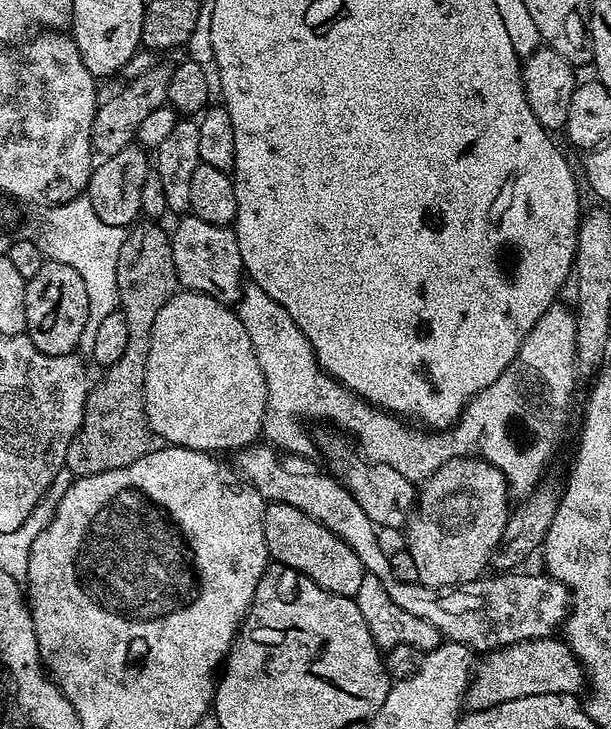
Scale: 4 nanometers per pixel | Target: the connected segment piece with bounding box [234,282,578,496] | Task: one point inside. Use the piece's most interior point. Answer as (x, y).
(514, 424)

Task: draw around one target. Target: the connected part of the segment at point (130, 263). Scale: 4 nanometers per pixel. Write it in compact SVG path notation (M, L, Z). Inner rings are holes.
M156 222L137 223L124 237L122 250L118 250L118 294L119 307L126 318L128 341L126 350L118 362L107 365L100 381L91 385L84 411L84 421L79 434L73 438L64 459L67 471L76 468L71 475L92 476L92 460L96 464L118 464L124 466L124 460L134 462L128 444L140 444L144 432L149 429L148 416L144 413L144 383L146 382L146 362L150 358L150 330L158 310L178 291L178 281L174 270L174 254L167 231L163 232ZM80 444L84 444L84 456L80 456ZM88 444L104 444L100 456L88 456Z

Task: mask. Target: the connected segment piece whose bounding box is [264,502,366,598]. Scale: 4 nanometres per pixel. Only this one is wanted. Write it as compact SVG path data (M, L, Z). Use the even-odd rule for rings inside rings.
M269 503L264 509L264 537L269 557L275 563L306 574L306 578L339 596L354 598L358 594L358 586L362 586L362 578L366 574L362 562L358 562L358 554L354 554L338 534L310 518L310 514L289 504Z

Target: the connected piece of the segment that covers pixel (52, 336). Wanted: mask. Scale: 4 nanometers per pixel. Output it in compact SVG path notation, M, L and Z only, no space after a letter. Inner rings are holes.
M45 259L42 270L34 274L34 278L28 280L26 286L26 318L28 319L27 336L47 356L71 356L77 351L80 339L85 339L90 328L88 319L88 299L86 298L86 282L82 282L82 274L74 270L74 266L68 266L57 260Z

